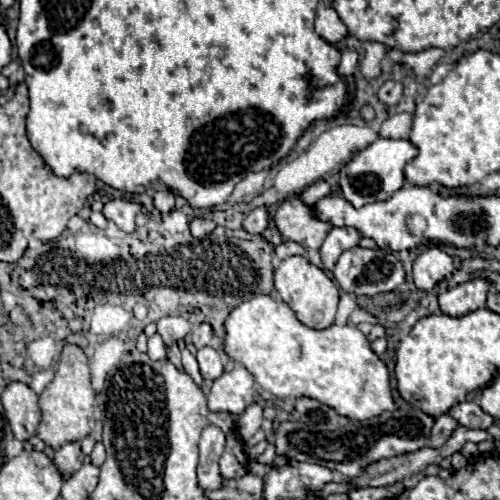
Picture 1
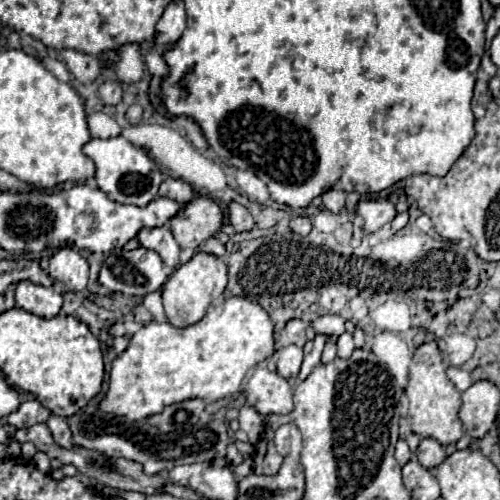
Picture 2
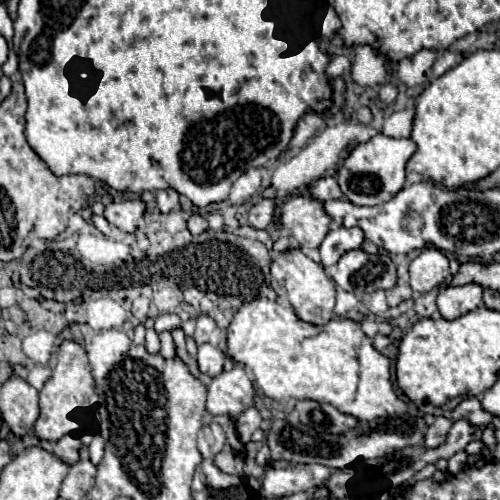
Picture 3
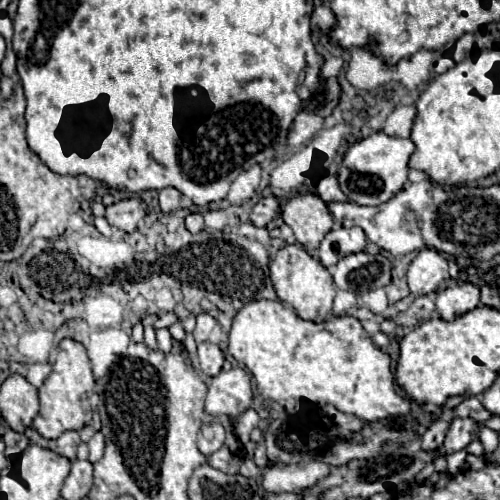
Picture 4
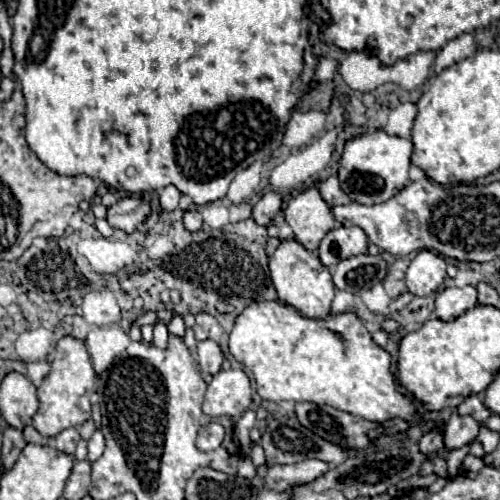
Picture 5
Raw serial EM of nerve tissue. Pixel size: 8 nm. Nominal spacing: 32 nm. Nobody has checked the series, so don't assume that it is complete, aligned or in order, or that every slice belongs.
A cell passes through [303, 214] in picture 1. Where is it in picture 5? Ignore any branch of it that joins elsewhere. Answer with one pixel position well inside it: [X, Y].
[308, 214]

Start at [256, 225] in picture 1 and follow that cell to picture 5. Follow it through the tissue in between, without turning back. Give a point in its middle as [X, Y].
[268, 207]

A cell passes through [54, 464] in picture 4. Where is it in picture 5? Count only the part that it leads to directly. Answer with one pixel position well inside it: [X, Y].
[28, 492]

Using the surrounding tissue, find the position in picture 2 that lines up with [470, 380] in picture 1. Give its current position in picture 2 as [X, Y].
[29, 380]

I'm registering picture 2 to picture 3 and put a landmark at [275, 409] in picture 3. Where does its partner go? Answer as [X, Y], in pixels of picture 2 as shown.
[224, 409]

